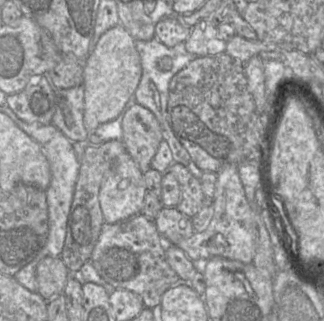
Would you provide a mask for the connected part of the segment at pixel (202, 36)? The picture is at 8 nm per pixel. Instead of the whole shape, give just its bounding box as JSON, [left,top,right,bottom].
[184,21,226,56]

